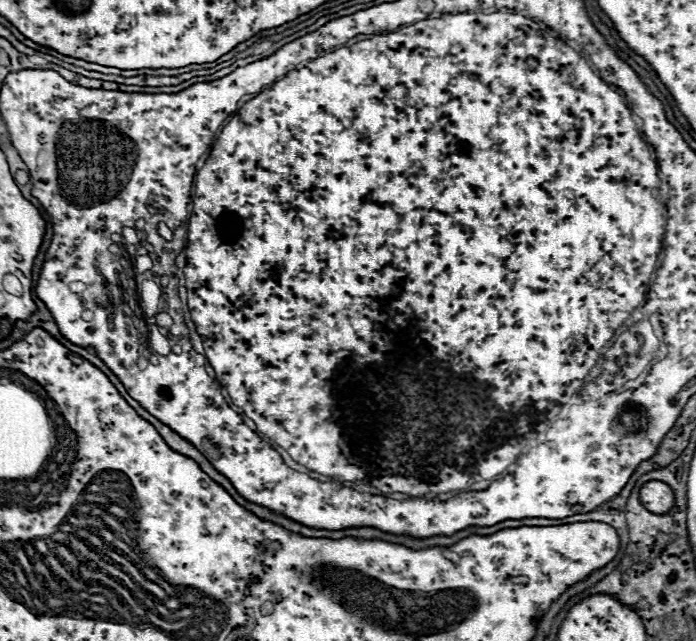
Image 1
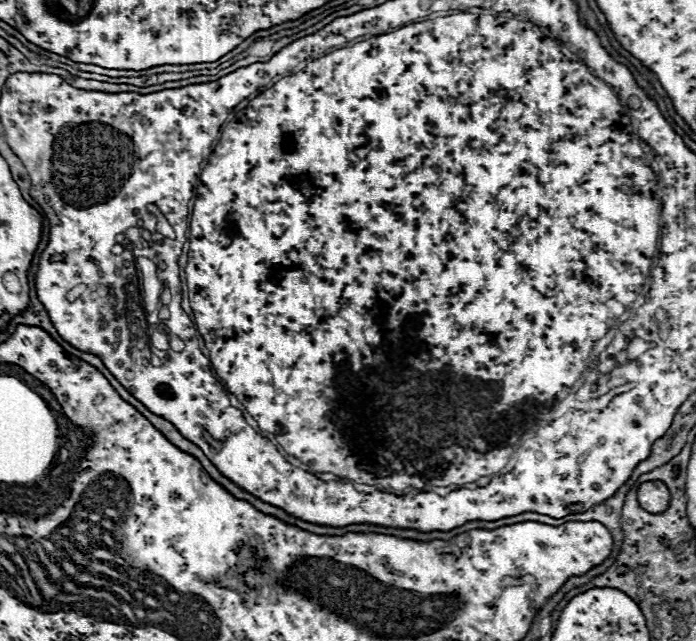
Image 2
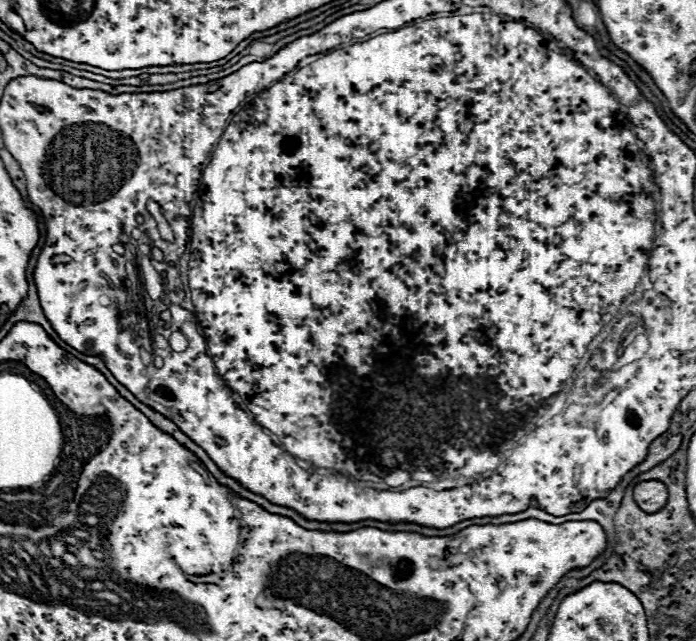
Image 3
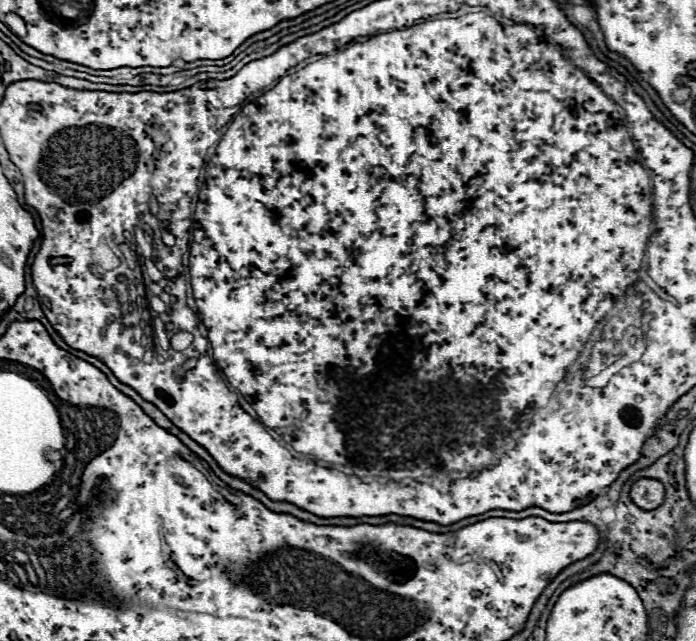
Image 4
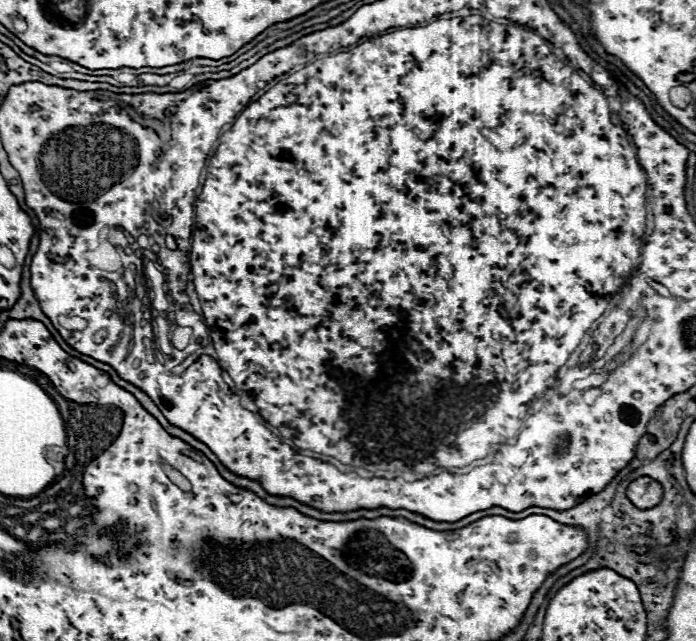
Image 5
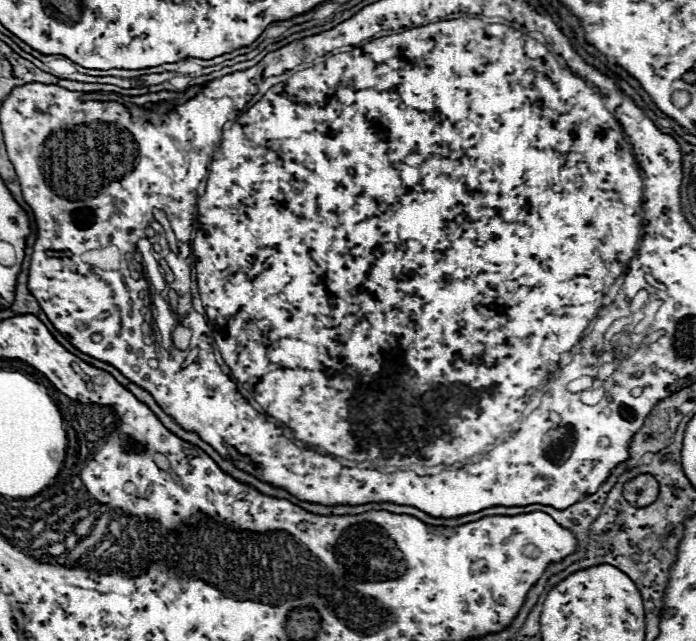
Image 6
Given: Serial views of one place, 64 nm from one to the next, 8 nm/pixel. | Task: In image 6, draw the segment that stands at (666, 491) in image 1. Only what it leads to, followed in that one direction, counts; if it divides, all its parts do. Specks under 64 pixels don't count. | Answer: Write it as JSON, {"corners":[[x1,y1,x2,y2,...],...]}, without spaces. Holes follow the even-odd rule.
{"corners":[[640,474,640,476,636,476,624,484,622,494,632,506,644,508,644,506,650,506,656,502,658,492,660,492,658,482,650,474]]}

